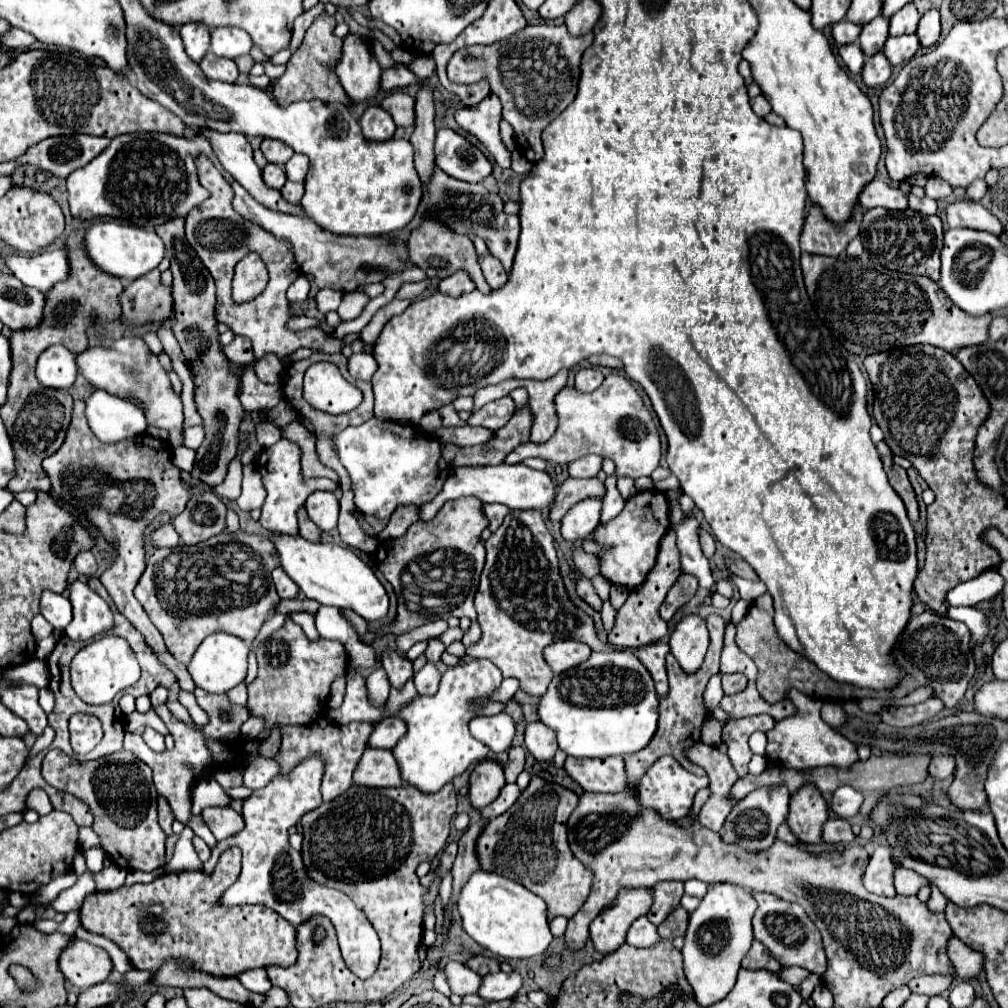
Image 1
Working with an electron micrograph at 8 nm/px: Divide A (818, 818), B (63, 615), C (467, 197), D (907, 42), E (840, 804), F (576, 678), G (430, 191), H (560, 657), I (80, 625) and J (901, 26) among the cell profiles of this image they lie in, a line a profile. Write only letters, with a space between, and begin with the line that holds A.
A
B
C G
D
E
F
H
I
J

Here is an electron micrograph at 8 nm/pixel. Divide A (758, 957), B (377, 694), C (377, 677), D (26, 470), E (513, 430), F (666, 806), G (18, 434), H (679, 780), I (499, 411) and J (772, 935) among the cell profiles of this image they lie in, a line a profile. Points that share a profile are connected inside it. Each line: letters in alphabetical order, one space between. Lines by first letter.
A
B C
D G
E
F H
I
J

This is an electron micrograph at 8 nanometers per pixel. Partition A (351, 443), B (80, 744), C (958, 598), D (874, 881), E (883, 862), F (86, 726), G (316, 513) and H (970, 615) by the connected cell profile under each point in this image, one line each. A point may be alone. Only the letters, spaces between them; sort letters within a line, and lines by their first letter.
A
B F
C
D E
G
H

